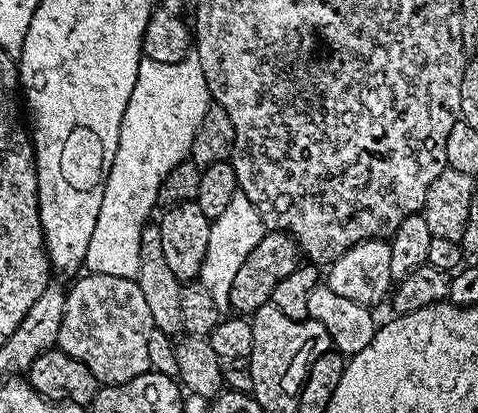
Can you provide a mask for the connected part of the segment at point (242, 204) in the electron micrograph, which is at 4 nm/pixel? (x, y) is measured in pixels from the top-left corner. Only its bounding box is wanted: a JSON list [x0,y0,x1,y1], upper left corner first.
[200,193,263,309]

